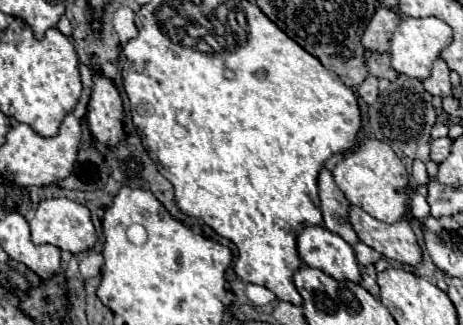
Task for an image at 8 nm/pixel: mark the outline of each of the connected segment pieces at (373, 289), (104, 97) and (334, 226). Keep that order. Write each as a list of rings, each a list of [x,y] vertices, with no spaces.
[[[362,265],[360,273],[362,273],[362,283],[360,285],[366,291],[370,291],[374,297],[378,297],[378,283],[376,283],[376,269],[374,269],[374,265]]]
[[[96,73],[92,77],[90,101],[86,113],[92,135],[98,141],[106,143],[108,147],[114,147],[124,135],[122,117],[124,117],[124,107],[118,89],[106,75]]]
[[[326,167],[318,175],[318,189],[320,189],[320,209],[324,217],[324,227],[344,237],[344,241],[348,241],[350,245],[354,245],[358,237],[346,219],[350,203],[344,197],[344,193],[338,189],[338,185],[334,183],[332,171]]]

